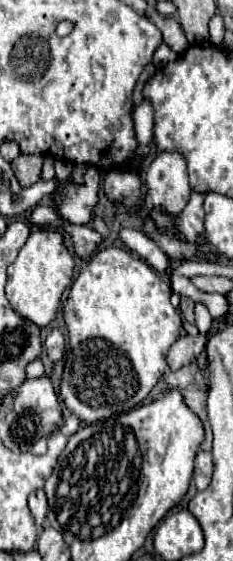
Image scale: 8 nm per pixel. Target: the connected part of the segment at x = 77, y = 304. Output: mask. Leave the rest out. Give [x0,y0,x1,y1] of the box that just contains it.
[61,246,183,424]

